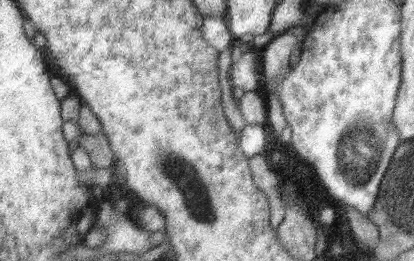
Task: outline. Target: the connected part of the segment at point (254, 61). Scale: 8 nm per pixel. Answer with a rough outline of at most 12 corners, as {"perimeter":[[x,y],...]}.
{"perimeter":[[251,47],[232,63],[233,89],[260,91],[266,77],[261,53]]}

